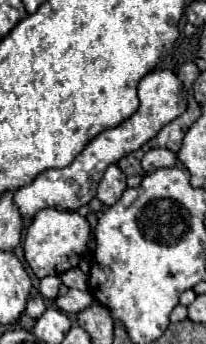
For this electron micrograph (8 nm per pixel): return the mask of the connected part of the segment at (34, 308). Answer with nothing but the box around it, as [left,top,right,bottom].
[27,299,47,319]

